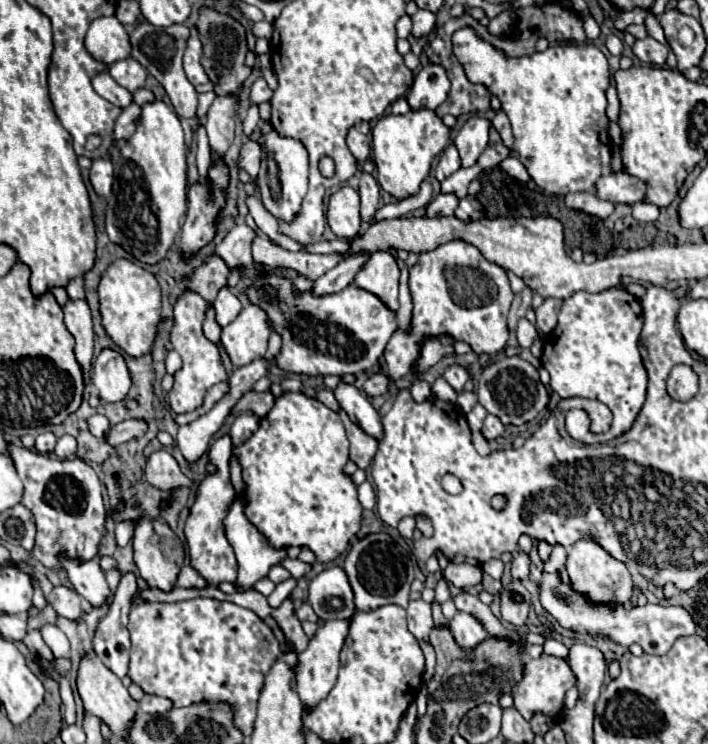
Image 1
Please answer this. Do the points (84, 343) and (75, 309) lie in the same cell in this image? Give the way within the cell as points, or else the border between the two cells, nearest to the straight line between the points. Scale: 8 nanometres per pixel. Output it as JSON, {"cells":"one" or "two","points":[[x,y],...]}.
{"cells":"one","points":[[85,326]]}

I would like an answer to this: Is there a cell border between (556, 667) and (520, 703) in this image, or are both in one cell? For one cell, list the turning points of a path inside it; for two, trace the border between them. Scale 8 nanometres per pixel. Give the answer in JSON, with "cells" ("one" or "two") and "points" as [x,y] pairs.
{"cells":"one","points":[[542,689]]}

